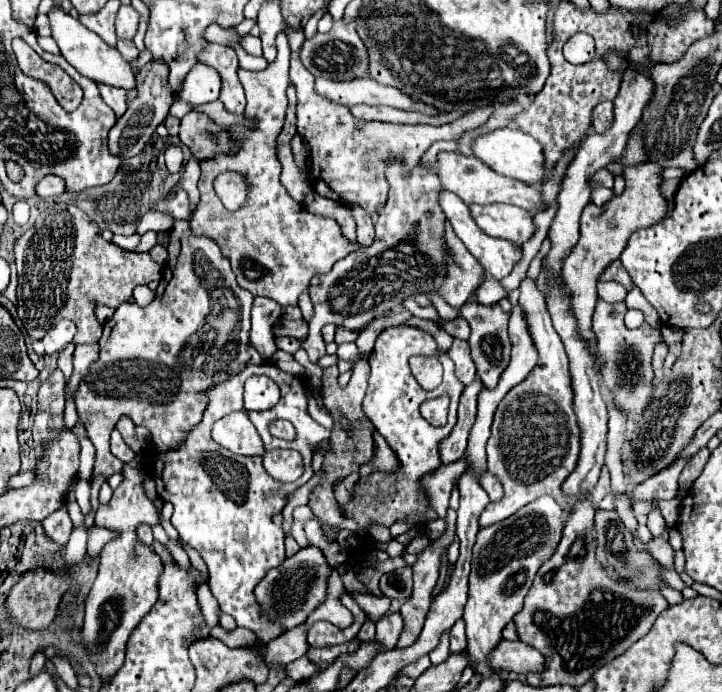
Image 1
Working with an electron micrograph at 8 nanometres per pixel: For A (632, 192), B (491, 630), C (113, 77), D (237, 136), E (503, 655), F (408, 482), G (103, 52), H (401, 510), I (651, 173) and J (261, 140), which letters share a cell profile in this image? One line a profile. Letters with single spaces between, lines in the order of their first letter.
A I
B
C G
D J
E
F H

